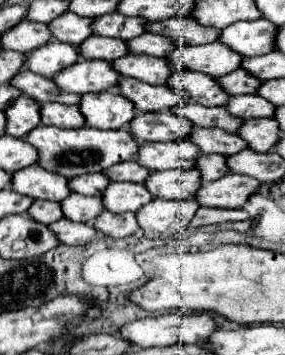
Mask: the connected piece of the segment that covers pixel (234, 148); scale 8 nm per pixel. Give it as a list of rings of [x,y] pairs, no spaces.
[[[193,128],[189,140],[193,144],[197,144],[203,154],[215,152],[215,154],[223,154],[223,156],[233,156],[233,154],[237,154],[237,152],[241,152],[241,150],[247,148],[247,142],[239,134],[229,134],[223,128]]]

